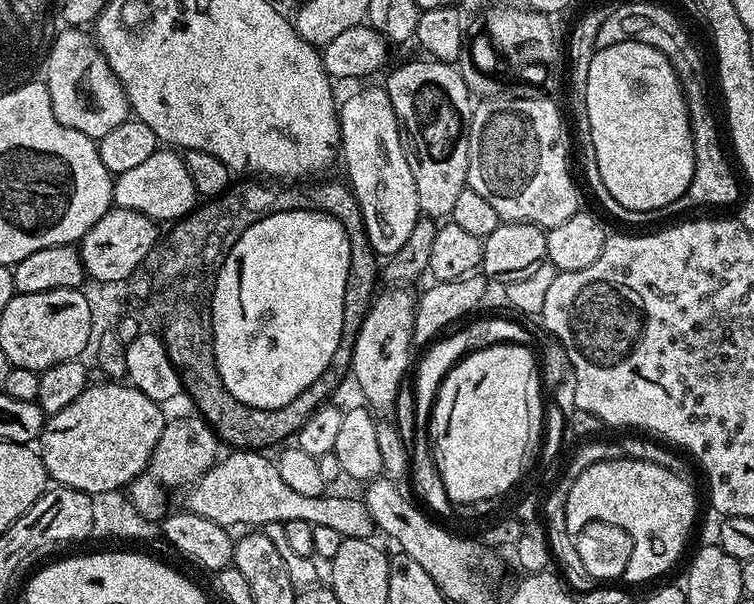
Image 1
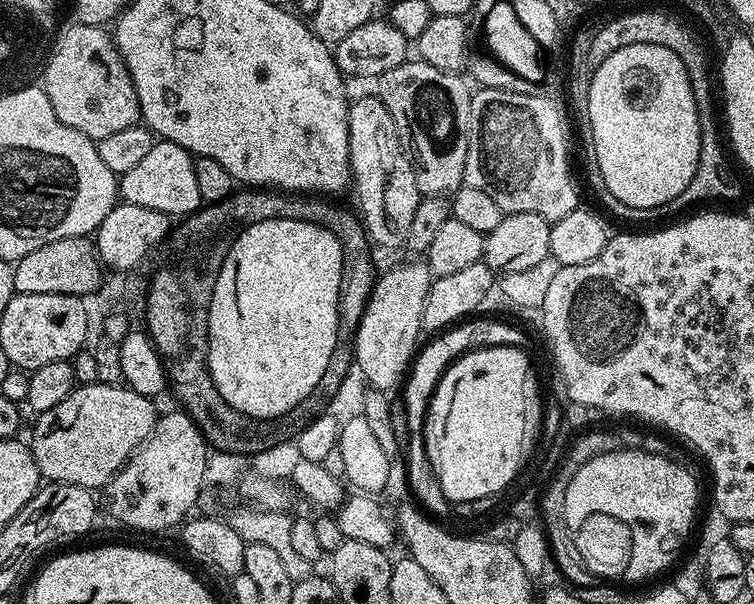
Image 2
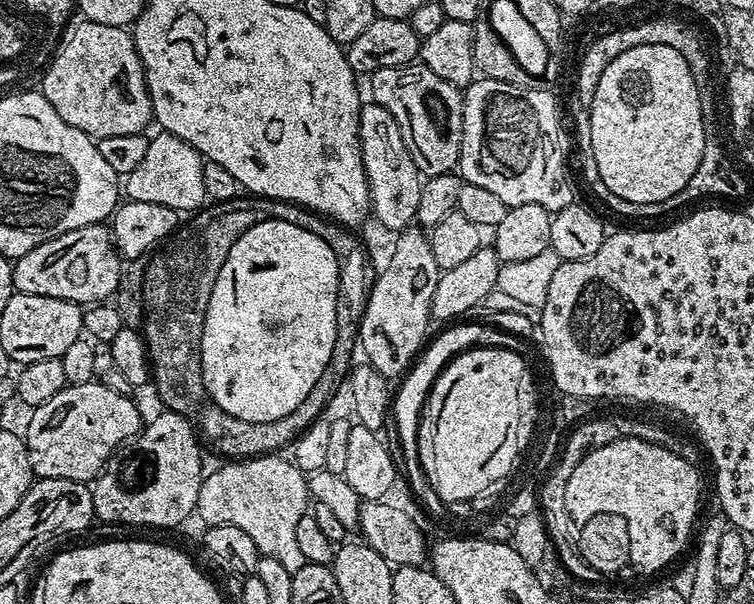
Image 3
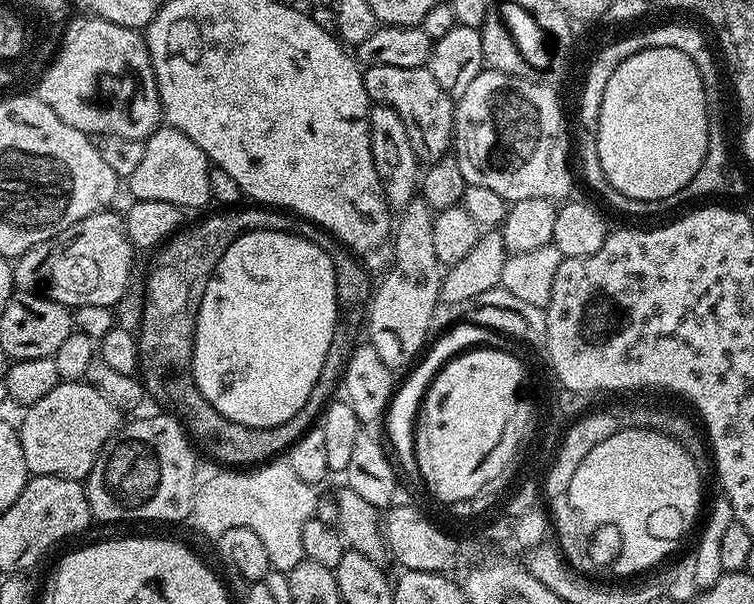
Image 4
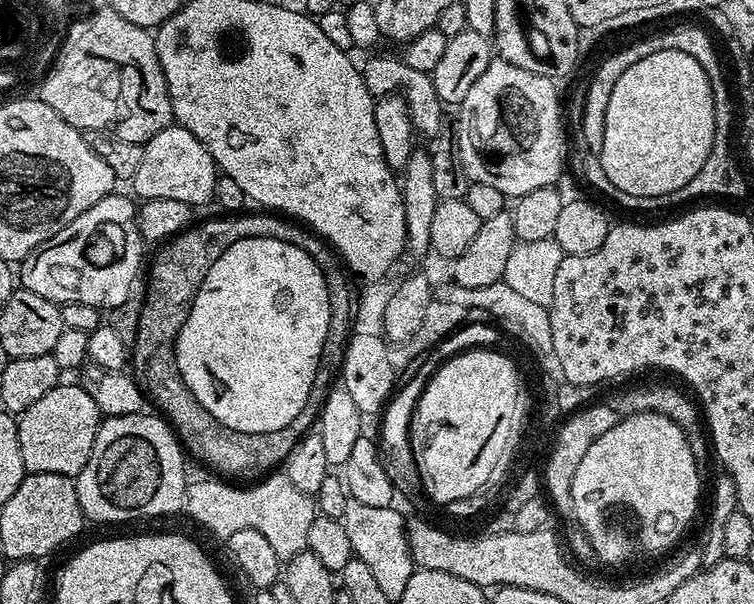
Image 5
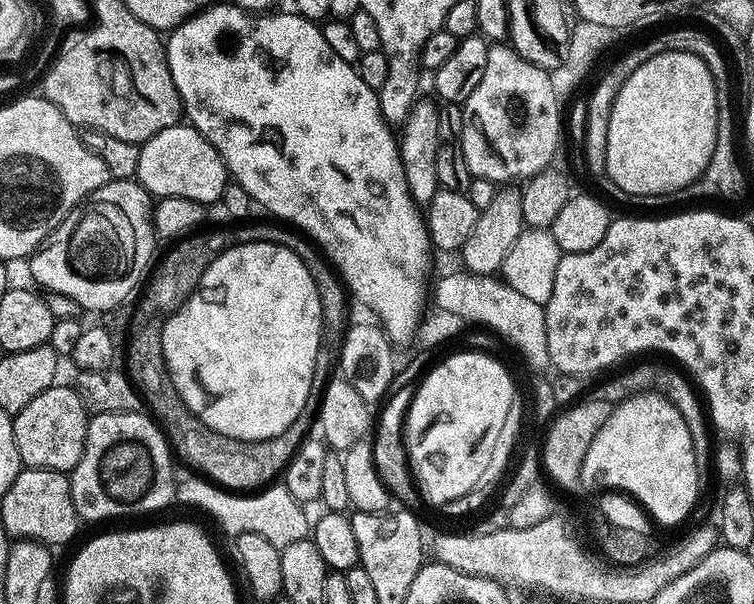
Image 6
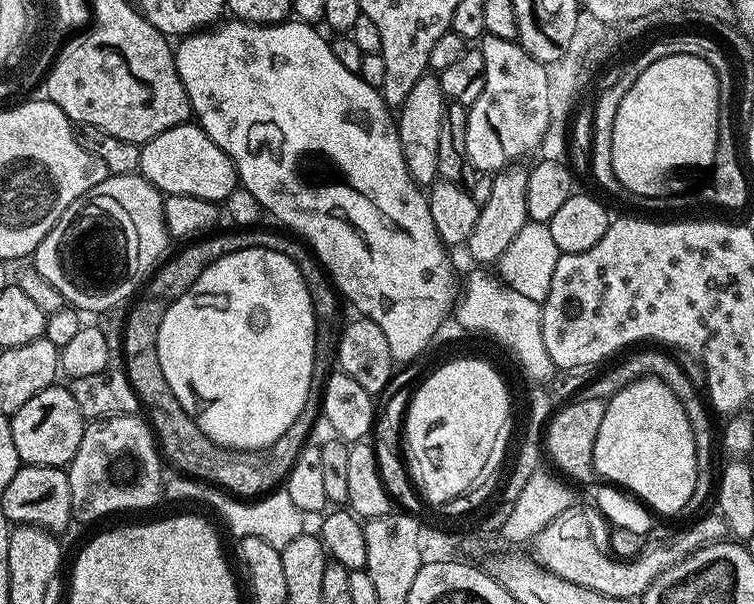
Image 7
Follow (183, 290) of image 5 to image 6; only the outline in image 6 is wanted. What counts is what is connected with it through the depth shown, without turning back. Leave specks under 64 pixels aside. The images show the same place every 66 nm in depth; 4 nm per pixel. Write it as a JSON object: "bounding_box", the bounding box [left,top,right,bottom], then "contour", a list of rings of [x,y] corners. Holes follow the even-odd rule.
{"bounding_box":[126,222,322,388],"contour":[[[240,222],[235,226],[228,226],[232,228],[212,228],[209,232],[197,231],[193,235],[185,236],[183,240],[175,241],[169,247],[172,249],[161,258],[160,265],[158,265],[158,260],[143,285],[143,288],[145,287],[144,297],[138,302],[135,301],[132,309],[132,325],[128,328],[126,337],[126,345],[128,344],[126,371],[129,380],[140,378],[140,387],[154,388],[156,372],[160,372],[162,368],[168,368],[162,350],[164,323],[192,297],[192,291],[200,285],[200,279],[210,270],[210,264],[226,249],[233,248],[236,244],[245,244],[251,240],[261,240],[262,242],[285,244],[310,266],[316,266],[316,263],[322,260],[321,253],[314,247],[313,241],[299,231],[280,222],[271,222],[272,224],[252,223]]]}

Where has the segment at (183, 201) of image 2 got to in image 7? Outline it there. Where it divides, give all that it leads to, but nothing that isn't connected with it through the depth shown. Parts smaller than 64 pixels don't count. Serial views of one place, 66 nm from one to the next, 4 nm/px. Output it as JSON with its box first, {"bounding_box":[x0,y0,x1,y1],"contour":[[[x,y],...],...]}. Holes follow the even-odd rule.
{"bounding_box":[139,122,238,202],"contour":[[[195,122],[174,126],[143,145],[140,149],[139,175],[149,180],[161,194],[190,194],[190,198],[206,198],[217,202],[225,200],[238,187],[238,177],[232,159],[218,146],[214,146],[211,138]]]}

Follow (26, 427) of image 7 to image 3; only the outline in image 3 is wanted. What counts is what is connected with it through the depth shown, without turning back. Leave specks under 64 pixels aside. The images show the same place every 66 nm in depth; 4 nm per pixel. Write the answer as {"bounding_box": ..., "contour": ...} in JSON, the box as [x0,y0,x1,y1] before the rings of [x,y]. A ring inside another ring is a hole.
{"bounding_box":[23,384,142,482],"contour":[[[69,384],[50,402],[31,409],[28,432],[23,433],[33,477],[66,478],[91,482],[99,476],[113,452],[142,427],[140,412],[131,395],[123,396],[104,384]]]}

